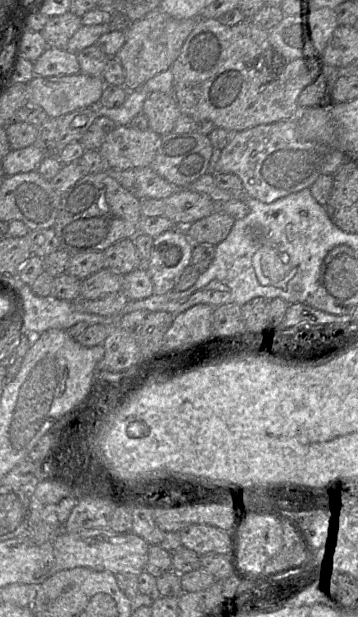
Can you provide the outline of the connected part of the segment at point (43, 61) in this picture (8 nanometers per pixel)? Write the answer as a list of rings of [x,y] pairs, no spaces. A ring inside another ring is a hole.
[[[47,48],[33,63],[35,76],[60,77],[80,73],[77,54],[66,49]]]

